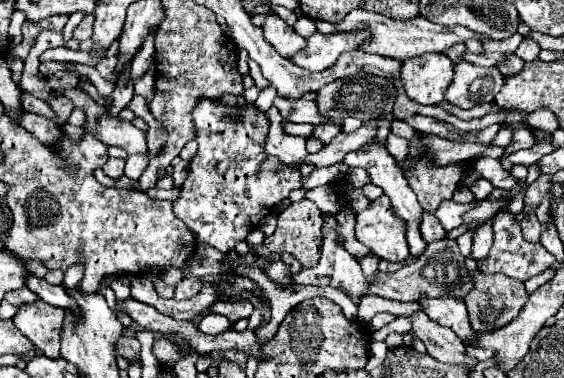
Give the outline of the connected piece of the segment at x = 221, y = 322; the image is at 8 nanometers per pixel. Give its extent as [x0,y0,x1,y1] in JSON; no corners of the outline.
[199,314,231,334]

